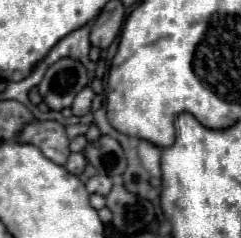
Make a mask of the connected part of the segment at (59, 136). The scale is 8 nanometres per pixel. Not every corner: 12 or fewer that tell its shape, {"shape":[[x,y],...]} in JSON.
{"shape":[[57,121],[29,123],[19,137],[57,165],[69,157],[65,127]]}

